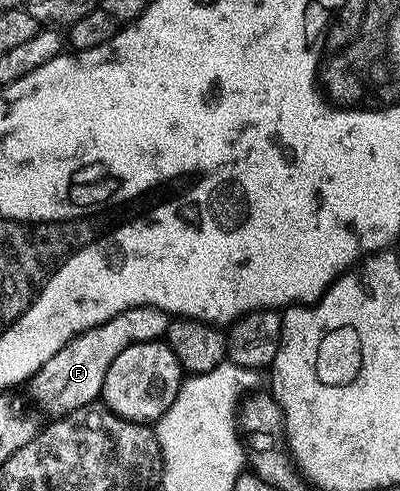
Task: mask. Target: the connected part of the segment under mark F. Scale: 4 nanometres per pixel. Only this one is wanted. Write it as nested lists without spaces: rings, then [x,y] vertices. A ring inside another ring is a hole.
[[[158,307],[127,309],[123,313],[111,317],[111,321],[103,321],[103,325],[87,329],[81,335],[76,335],[67,345],[63,345],[63,349],[59,349],[59,353],[55,353],[55,357],[51,357],[51,361],[47,361],[47,365],[43,365],[37,370],[37,374],[31,380],[32,386],[37,386],[38,393],[45,395],[47,406],[57,407],[61,403],[60,410],[62,412],[74,411],[80,407],[96,404],[103,389],[107,369],[111,369],[111,361],[115,361],[115,357],[119,357],[119,353],[123,353],[123,349],[127,349],[131,345],[160,340],[168,332],[170,322],[169,312],[160,311]]]

